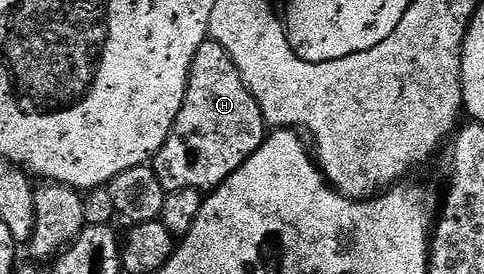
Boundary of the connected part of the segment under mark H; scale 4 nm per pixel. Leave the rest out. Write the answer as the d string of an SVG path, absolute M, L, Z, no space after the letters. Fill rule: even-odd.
M207 39L191 63L185 102L171 135L153 158L151 167L166 194L180 189L212 191L259 151L266 136L263 111L245 86L231 55L217 41Z

